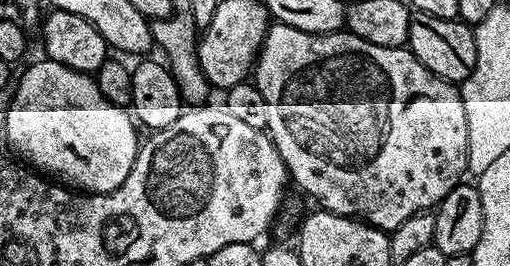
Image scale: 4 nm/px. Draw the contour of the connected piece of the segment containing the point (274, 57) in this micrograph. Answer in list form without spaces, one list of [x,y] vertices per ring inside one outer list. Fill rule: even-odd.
[[[275,22],[268,27],[267,37],[259,47],[259,59],[253,65],[253,82],[265,97],[269,110],[266,131],[275,141],[294,187],[296,184],[301,191],[308,192],[324,212],[352,216],[354,220],[362,220],[364,224],[371,224],[390,234],[397,230],[397,226],[401,226],[401,222],[405,222],[405,218],[413,218],[418,212],[434,209],[449,194],[449,190],[453,190],[464,179],[467,172],[469,122],[465,118],[463,93],[452,81],[433,75],[406,47],[373,46],[373,42],[365,42],[346,30],[309,34],[305,30]]]

